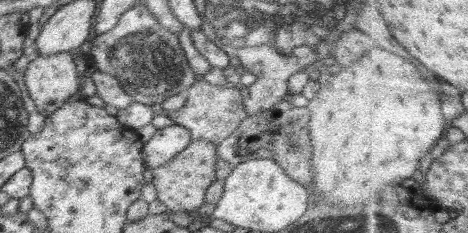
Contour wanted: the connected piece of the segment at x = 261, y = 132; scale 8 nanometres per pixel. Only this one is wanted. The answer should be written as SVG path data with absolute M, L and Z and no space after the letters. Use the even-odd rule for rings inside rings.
M283 100L273 107L257 114L248 115L221 144L216 145L216 155L233 167L254 159L273 160L289 178L299 184L311 187L311 151L308 122L310 110L307 107L293 106Z

